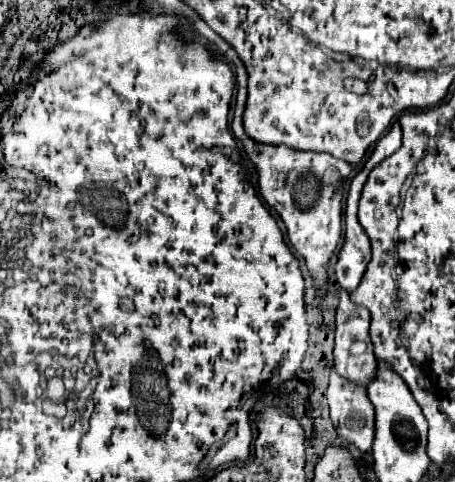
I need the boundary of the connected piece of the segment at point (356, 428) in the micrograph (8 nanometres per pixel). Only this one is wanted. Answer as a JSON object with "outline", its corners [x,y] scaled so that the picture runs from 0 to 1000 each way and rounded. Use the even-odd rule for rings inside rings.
{"outline":[[[734,766],[725,774],[725,799],[716,811],[716,828],[721,828],[721,844],[725,844],[725,869],[738,886],[738,894],[774,923],[782,923],[782,932],[791,940],[813,940],[818,936],[818,919],[826,907],[826,857],[822,844],[804,820],[800,807],[791,807],[787,799],[774,799],[769,790],[756,790]]]}

